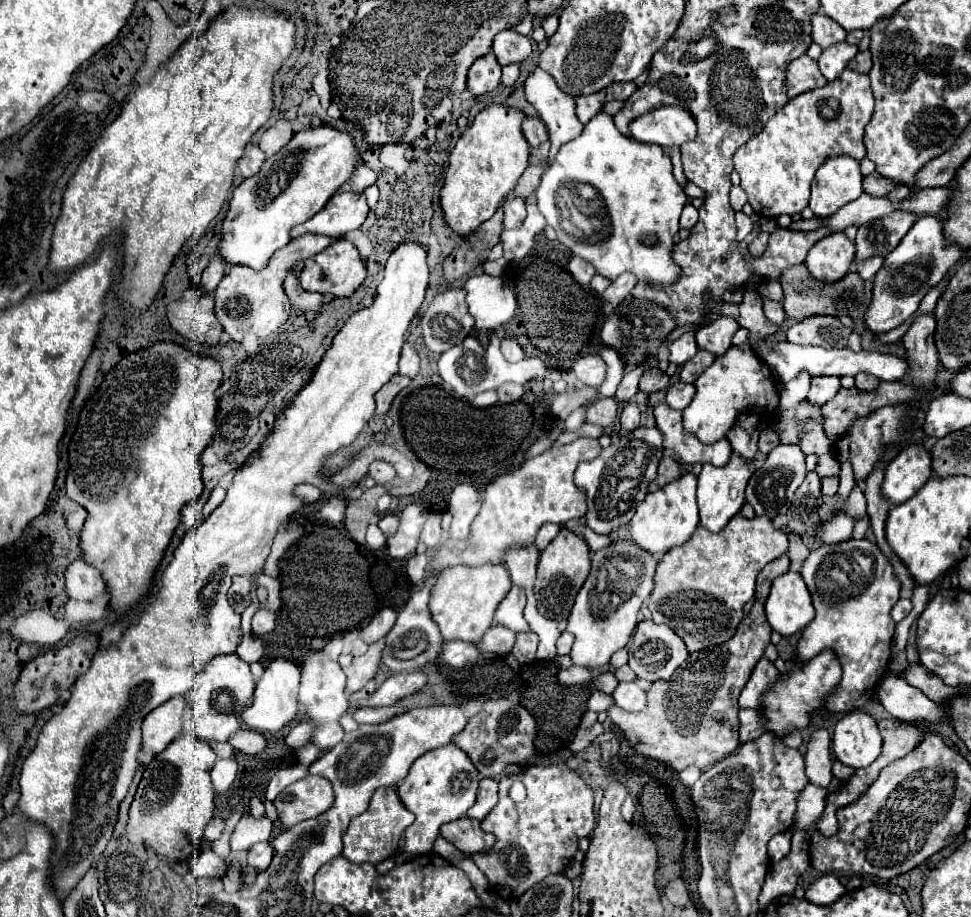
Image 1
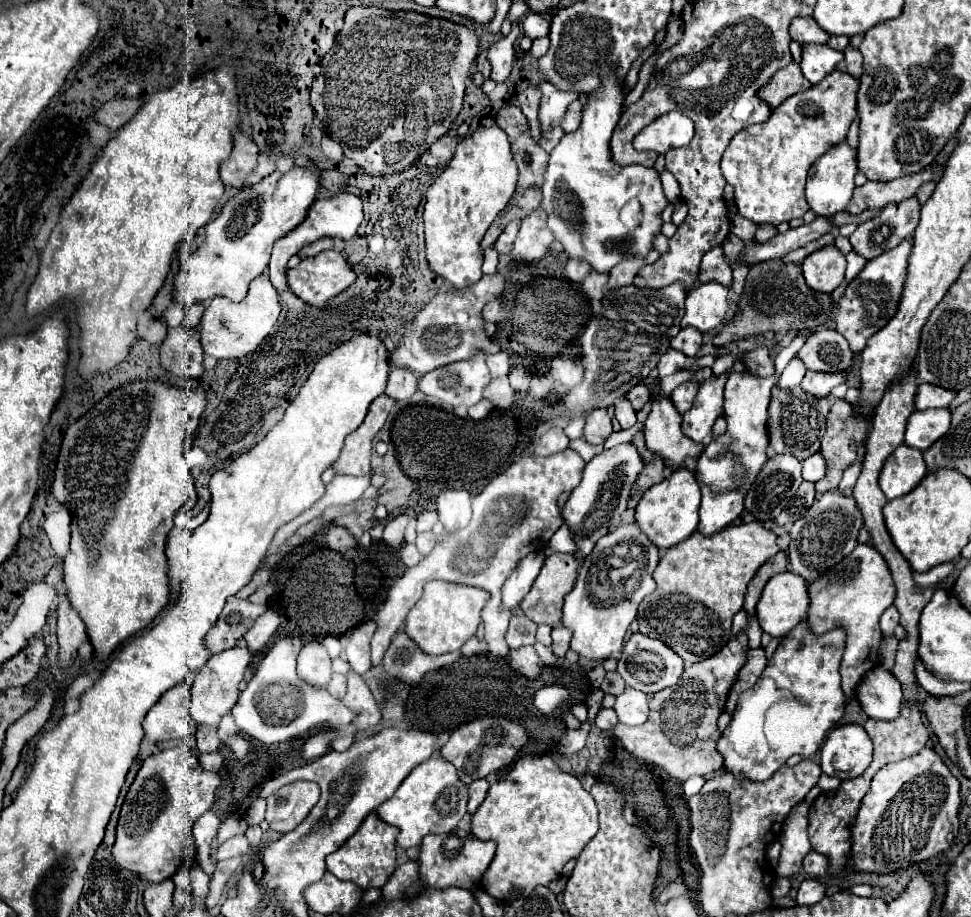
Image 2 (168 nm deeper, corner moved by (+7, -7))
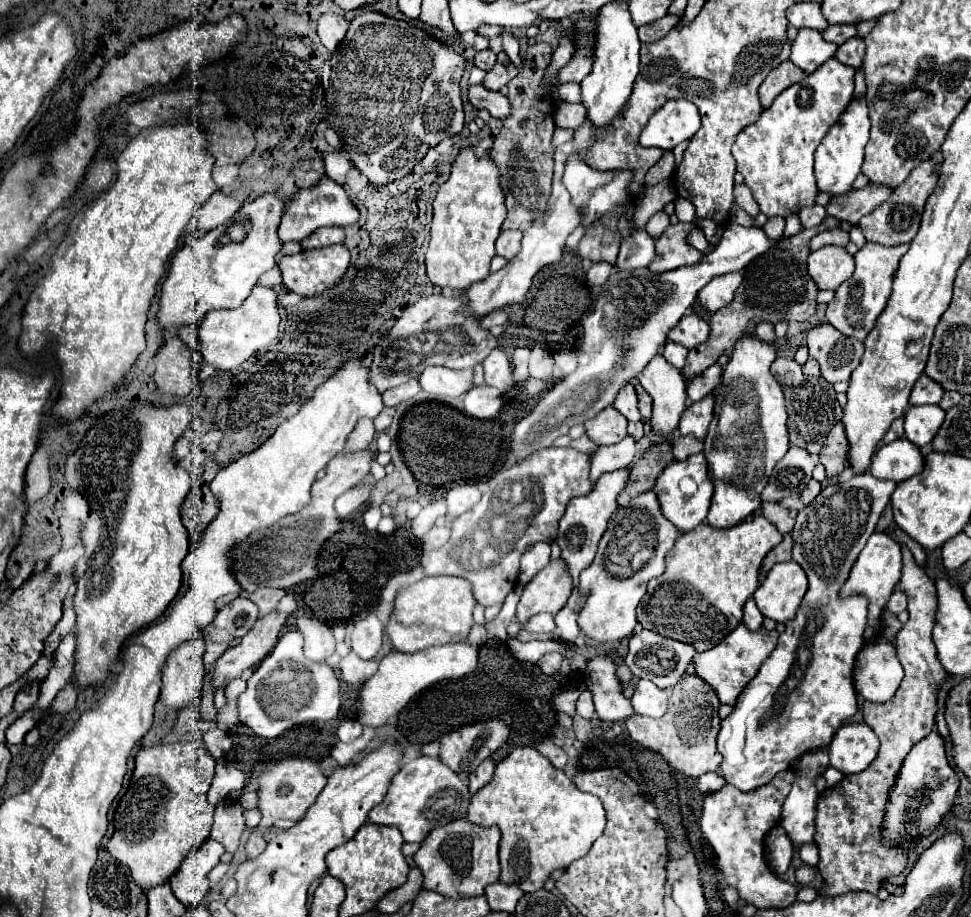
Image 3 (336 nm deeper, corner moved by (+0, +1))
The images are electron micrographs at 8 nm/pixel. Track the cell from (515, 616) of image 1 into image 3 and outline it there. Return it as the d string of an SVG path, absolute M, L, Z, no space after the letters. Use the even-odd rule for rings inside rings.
M537 542L533 544L523 556L521 556L521 570L519 570L519 580L527 584L541 568L549 564L549 554L551 546L547 542Z

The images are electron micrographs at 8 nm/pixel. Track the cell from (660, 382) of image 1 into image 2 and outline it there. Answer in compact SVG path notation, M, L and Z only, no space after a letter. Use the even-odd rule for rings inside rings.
M636 384L636 386L626 394L626 398L628 398L628 402L634 406L634 410L638 412L638 410L642 410L644 404L650 400L650 390L644 388L644 384Z

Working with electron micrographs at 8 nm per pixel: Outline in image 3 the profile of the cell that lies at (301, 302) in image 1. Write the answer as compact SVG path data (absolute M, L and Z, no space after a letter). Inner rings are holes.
M323 176L315 186L311 188L303 188L299 192L295 192L291 196L291 200L287 200L287 206L283 210L283 220L279 224L279 238L283 242L291 242L291 240L303 240L307 238L315 228L321 226L349 226L355 224L359 220L359 210L351 204L345 188L337 182L333 182L331 178Z

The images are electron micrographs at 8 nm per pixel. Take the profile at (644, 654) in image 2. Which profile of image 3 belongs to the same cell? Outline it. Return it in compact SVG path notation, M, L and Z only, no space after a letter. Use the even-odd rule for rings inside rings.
M641 630L639 634L633 634L629 640L629 654L625 658L625 664L637 678L647 678L653 684L657 684L659 688L673 688L685 674L693 656L695 656L695 648L687 644L659 636L655 632Z

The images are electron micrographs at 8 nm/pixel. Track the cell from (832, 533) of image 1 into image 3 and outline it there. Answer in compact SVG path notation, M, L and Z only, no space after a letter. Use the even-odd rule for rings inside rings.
M859 474L859 476L853 476L849 482L825 486L825 488L819 492L819 496L817 496L807 508L799 510L795 528L793 528L793 532L791 532L791 534L793 534L793 544L795 544L795 546L793 546L793 560L805 570L805 574L807 574L807 578L809 578L807 594L805 594L803 602L801 602L801 606L799 606L799 610L797 610L797 616L785 624L787 628L785 628L785 632L779 636L779 642L777 642L777 646L775 646L775 650L771 652L771 656L763 662L761 672L759 672L759 674L749 682L749 686L739 694L739 710L737 710L737 704L735 704L735 706L733 706L733 712L731 712L727 718L721 720L721 730L719 730L719 738L717 738L717 750L719 750L721 756L723 756L721 774L723 774L723 778L725 778L729 784L733 784L735 788L739 788L741 792L749 792L749 790L753 790L753 788L759 788L759 786L767 784L777 772L787 770L787 768L789 768L789 762L795 760L797 756L801 756L801 754L805 754L805 752L809 752L809 750L815 750L815 748L825 748L825 746L829 746L829 742L831 742L833 734L837 732L837 728L839 728L843 722L847 722L847 720L857 712L857 694L855 694L855 688L853 688L853 664L855 664L857 652L859 652L861 646L863 646L863 632L865 632L865 628L867 628L867 606L869 606L869 604L867 604L867 598L865 598L865 596L847 596L847 598L841 598L841 596L839 596L839 590L841 590L843 582L847 580L849 570L851 570L851 566L853 566L855 560L857 560L857 554L859 554L859 552L863 550L863 546L867 544L867 538L875 532L877 520L879 520L881 512L885 510L887 502L891 500L891 494L893 494L895 486L897 486L895 482L879 480L879 478L871 476L871 474Z

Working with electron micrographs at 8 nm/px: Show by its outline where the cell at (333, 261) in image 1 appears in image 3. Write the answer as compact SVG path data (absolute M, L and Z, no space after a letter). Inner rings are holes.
M343 244L301 250L299 254L283 256L277 266L281 270L281 284L285 290L295 292L299 296L315 296L327 288L333 288L343 278L349 268L349 250Z

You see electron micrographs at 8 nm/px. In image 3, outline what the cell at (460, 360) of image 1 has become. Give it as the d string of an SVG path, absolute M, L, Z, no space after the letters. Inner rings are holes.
M427 366L419 376L419 384L425 392L431 392L431 394L461 396L471 388L473 376L471 376L471 370L459 372L443 366Z

